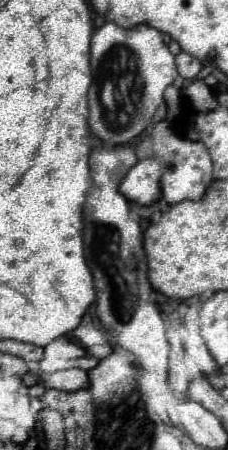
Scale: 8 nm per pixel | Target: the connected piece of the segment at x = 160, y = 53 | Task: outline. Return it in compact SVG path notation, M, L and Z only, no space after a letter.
M113 22L101 26L91 38L91 68L89 128L105 146L123 146L137 138L164 102L165 88L179 76L175 56L163 42L163 34L147 24L129 30Z

